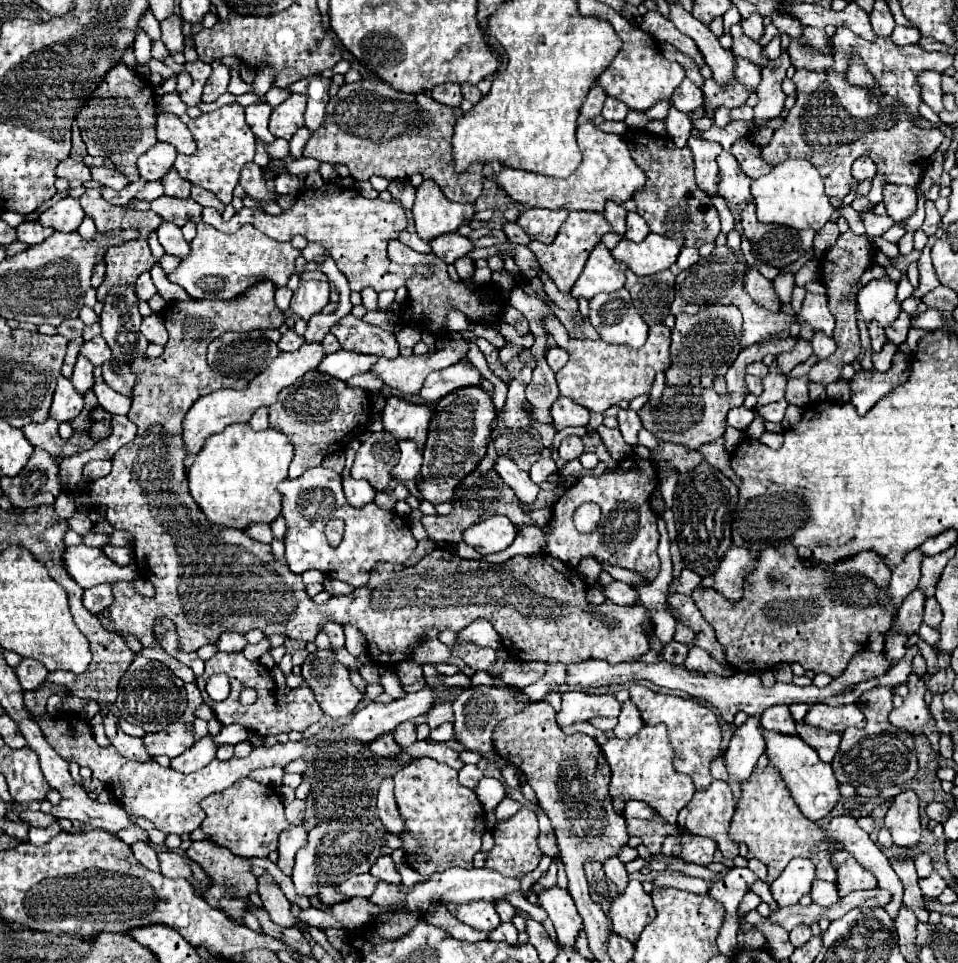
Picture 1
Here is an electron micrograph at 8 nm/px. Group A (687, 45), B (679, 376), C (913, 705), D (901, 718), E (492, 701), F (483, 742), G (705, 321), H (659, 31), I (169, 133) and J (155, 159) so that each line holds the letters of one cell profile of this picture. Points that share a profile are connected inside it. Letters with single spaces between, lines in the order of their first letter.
A H
B G
C D
E F
I
J

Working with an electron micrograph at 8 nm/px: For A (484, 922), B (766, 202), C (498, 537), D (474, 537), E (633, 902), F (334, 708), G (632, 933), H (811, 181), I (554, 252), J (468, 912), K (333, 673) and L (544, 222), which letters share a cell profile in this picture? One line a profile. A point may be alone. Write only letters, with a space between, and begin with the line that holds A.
A J
B H
C D
E G
F K
I
L

